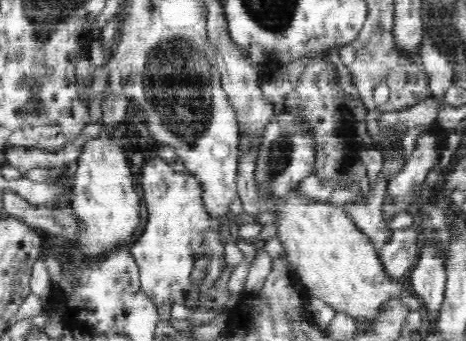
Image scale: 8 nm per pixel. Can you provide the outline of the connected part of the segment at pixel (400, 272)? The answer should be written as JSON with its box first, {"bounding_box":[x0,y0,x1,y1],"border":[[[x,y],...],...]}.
{"bounding_box":[379,227,421,279],"border":[[[416,227],[395,230],[390,242],[379,249],[390,277],[402,279],[419,262],[421,249],[418,248],[418,234]]]}

